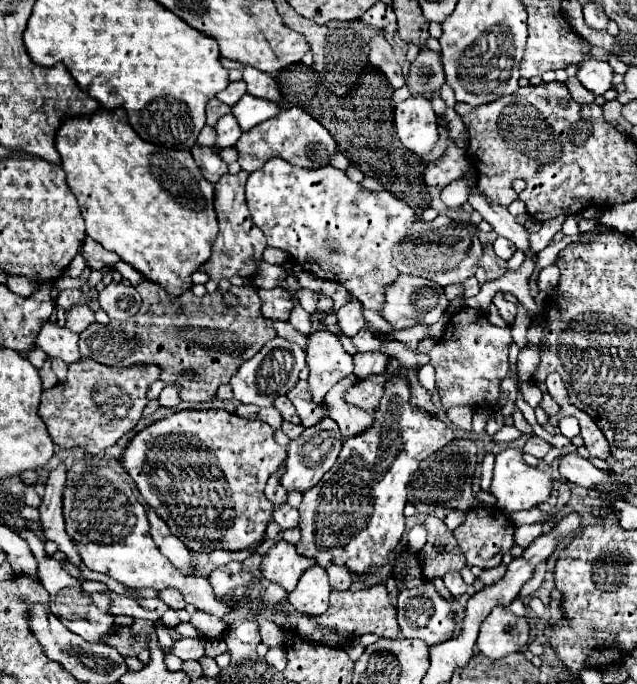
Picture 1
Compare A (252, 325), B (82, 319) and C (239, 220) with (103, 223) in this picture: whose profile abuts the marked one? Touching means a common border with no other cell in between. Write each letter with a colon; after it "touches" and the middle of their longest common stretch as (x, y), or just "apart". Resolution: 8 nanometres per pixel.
A: touches (166, 290)
B: apart
C: touches (218, 227)

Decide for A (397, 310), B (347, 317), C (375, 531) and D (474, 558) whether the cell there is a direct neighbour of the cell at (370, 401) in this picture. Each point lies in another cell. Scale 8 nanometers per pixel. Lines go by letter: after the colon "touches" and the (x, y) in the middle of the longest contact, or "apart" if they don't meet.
A: apart
B: apart
C: touches (381, 392)
D: apart

